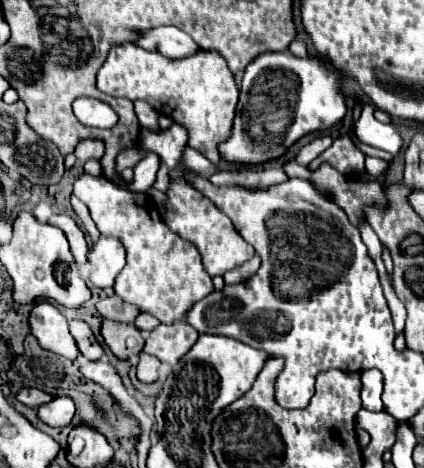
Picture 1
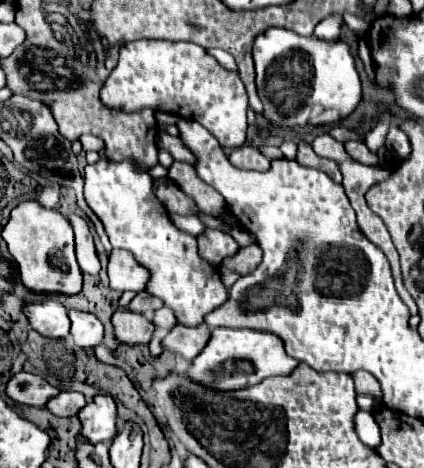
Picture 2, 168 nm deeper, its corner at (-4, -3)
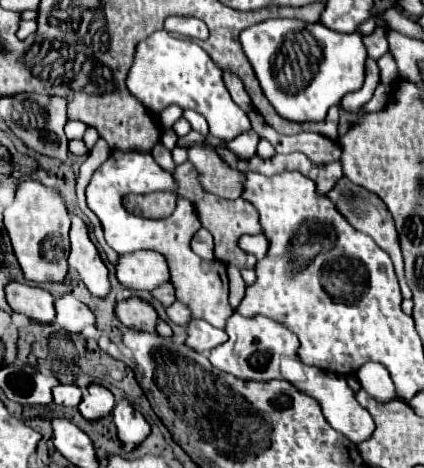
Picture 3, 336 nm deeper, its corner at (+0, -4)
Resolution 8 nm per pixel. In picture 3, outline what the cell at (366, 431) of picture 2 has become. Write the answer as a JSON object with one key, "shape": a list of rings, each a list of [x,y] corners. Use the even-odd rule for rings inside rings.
{"shape":[[[233,313],[227,319],[225,331],[229,335],[229,341],[215,347],[209,355],[209,361],[217,369],[231,373],[235,377],[241,377],[241,379],[255,379],[255,381],[287,379],[299,391],[315,397],[323,409],[327,423],[333,429],[337,429],[339,433],[343,433],[349,441],[359,445],[371,437],[371,433],[375,431],[375,423],[373,423],[369,411],[357,403],[355,393],[347,385],[345,377],[339,377],[335,373],[323,373],[323,371],[299,361],[299,355],[297,355],[299,339],[295,339],[295,333],[289,333],[289,329],[285,325],[279,325],[279,321],[263,317],[263,315],[243,317],[239,313]]]}

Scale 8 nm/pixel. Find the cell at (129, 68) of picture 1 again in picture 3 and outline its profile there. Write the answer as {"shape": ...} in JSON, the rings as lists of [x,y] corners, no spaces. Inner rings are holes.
{"shape":[[[157,31],[137,45],[135,61],[127,75],[127,87],[147,109],[155,113],[169,105],[197,111],[207,119],[211,135],[219,141],[229,141],[251,129],[247,113],[231,99],[223,83],[223,71],[211,61],[205,49],[193,41],[171,37],[167,31]]]}

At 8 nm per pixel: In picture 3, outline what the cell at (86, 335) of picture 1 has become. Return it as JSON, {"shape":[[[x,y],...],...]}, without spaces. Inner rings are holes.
{"shape":[[[65,293],[63,297],[55,299],[55,311],[57,311],[55,323],[69,333],[79,333],[87,325],[95,323],[95,315],[91,313],[91,309],[71,293]]]}

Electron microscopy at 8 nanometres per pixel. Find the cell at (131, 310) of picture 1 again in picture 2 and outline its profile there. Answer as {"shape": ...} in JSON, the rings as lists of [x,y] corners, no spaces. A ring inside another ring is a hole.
{"shape":[[[137,292],[137,296],[129,302],[127,310],[133,310],[133,312],[139,312],[139,314],[149,314],[151,310],[157,310],[161,308],[163,302],[155,296],[149,296],[147,292]]]}

